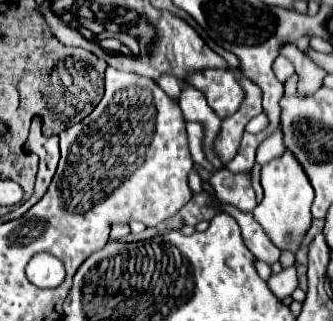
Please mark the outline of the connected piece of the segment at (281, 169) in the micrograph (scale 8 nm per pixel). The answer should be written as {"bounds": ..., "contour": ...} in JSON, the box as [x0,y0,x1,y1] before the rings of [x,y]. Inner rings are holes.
{"bounds":[253,149,313,251],"contour":[[[287,149],[281,157],[265,163],[261,167],[261,187],[265,189],[263,201],[253,209],[255,221],[265,229],[269,239],[279,249],[297,251],[305,231],[311,225],[311,203],[313,203],[313,187],[307,179],[307,173],[303,165],[297,161],[297,157]]]}

